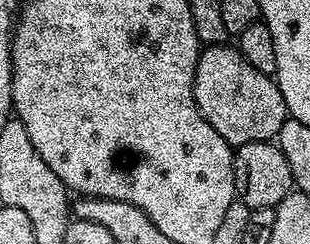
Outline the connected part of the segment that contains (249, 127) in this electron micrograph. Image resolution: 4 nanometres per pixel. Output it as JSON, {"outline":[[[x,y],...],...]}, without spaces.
{"outline":[[[228,43],[207,46],[201,52],[194,75],[194,99],[206,123],[233,147],[279,138],[282,123],[289,120],[288,108],[275,80],[250,67],[239,49]]]}

